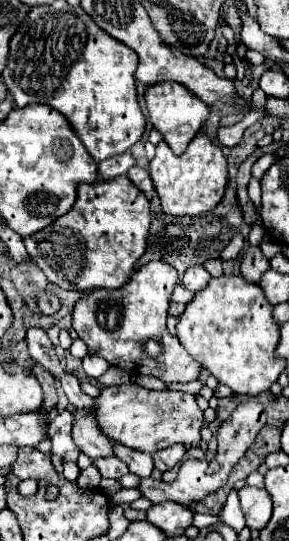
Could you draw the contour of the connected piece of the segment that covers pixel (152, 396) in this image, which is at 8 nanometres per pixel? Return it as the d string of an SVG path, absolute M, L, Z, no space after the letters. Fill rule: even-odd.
M137 383L105 387L95 403L95 421L101 433L133 451L157 453L177 443L177 425L195 423L195 397L177 391L149 391Z

